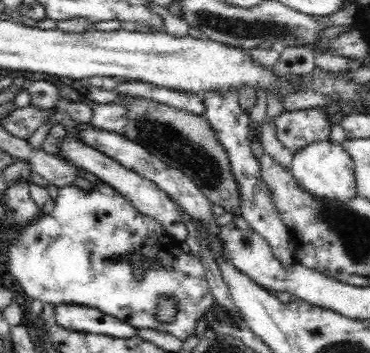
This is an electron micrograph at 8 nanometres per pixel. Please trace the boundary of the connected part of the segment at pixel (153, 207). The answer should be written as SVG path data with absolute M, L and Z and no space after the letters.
M67 136L67 139L61 145L61 154L59 157L63 160L69 160L73 166L81 167L81 169L93 173L98 179L116 189L139 210L139 213L152 217L157 221L177 243L185 241L188 232L185 223L181 220L179 209L175 207L175 203L171 201L171 198L165 192L161 191L159 186L155 185L155 182L133 171L129 171L129 169L121 166L111 157L83 144L81 140L75 140L75 138L69 136Z

